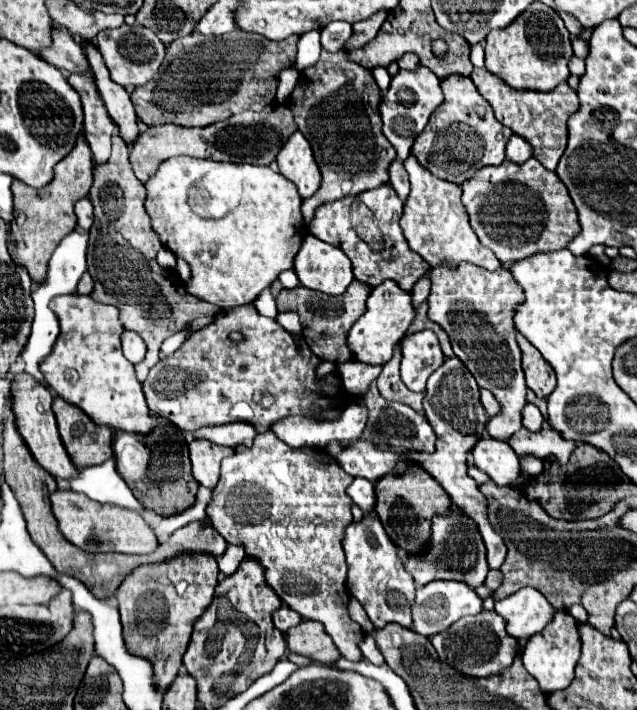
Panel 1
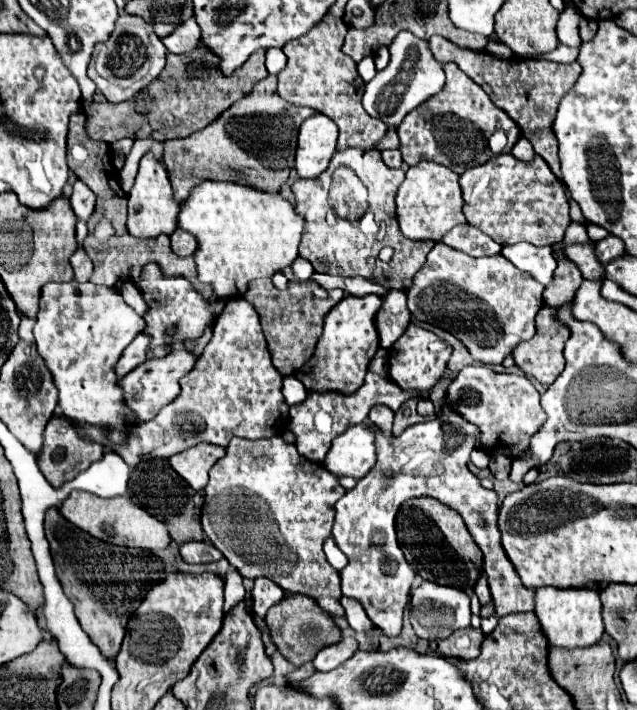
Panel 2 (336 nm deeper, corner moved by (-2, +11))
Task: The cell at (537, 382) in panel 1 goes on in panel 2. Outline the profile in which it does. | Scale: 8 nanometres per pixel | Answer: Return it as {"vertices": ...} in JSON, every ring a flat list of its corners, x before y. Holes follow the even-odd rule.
{"vertices":[[544,306,544,308,538,312,538,316,536,316,536,334,534,334,534,338,532,338,532,340,526,340,526,342,522,342,522,344,518,344,518,346,512,350,512,358,514,358,516,366,518,366,524,374,534,376,540,384,544,384,544,386,552,384,552,382,558,378,558,374,564,370,564,354,562,354,562,350,564,350,564,344,566,344,566,340,568,340,568,336,570,336,568,330,570,330,570,328,566,328,566,324,562,324,562,322,554,316,554,308]]}

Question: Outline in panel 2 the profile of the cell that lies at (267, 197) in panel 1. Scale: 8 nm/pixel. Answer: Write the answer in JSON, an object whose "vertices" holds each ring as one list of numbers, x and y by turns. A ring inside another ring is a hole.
{"vertices":[[202,182,190,194,190,198,182,204,182,212,178,216,180,228,188,230,198,240,198,252,194,260,198,264,198,276,202,282,214,288,218,298,242,298,246,286,254,278,270,278,274,272,290,266,298,258,300,234,304,228,302,216,294,212,294,206,282,198,282,194,260,192,250,186,232,184,232,182]]}

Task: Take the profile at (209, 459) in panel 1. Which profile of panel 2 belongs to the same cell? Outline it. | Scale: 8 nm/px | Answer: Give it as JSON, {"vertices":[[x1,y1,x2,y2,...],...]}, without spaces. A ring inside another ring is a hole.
{"vertices":[[198,444,186,452,174,454,168,462,194,490,202,490,208,484,208,470,224,456,224,448,212,444]]}

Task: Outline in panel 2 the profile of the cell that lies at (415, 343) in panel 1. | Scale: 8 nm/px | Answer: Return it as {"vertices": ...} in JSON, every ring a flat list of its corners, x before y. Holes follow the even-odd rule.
{"vertices":[[410,324,406,328,406,332,402,334,402,338,392,346,394,352,390,352,388,356,388,376,392,382,396,382,402,390,428,390,432,388,440,374,444,372,448,358,452,354,452,346,444,340,440,340,434,332,428,332,416,324]]}

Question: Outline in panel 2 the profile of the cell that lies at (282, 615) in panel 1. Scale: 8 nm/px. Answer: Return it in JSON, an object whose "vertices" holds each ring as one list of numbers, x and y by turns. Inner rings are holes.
{"vertices":[[256,578,254,590,252,590,252,610,256,616,264,618,268,608,278,604,284,598,284,592,278,584,274,584,268,578]]}

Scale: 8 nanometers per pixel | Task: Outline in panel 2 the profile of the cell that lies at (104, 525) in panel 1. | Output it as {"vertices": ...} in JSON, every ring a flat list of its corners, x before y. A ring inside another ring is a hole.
{"vertices":[[72,492,68,500,62,504,60,514,66,520,70,520,74,526,92,534,94,538,116,544,116,546,158,550,158,548,166,548,172,542,166,524,162,524,160,520,150,516,146,510,136,506,130,498,120,498,120,496,100,498,100,496,90,496,90,492]]}

